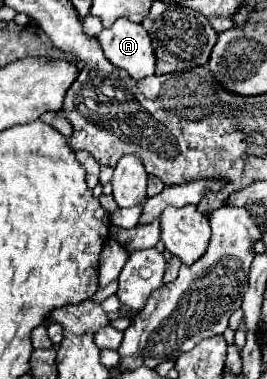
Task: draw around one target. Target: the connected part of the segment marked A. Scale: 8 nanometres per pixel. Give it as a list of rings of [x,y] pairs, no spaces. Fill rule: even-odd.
[[[118,19],[110,29],[104,29],[98,35],[106,59],[124,69],[132,79],[140,81],[148,75],[154,75],[154,47],[152,39],[140,23],[130,19]]]

